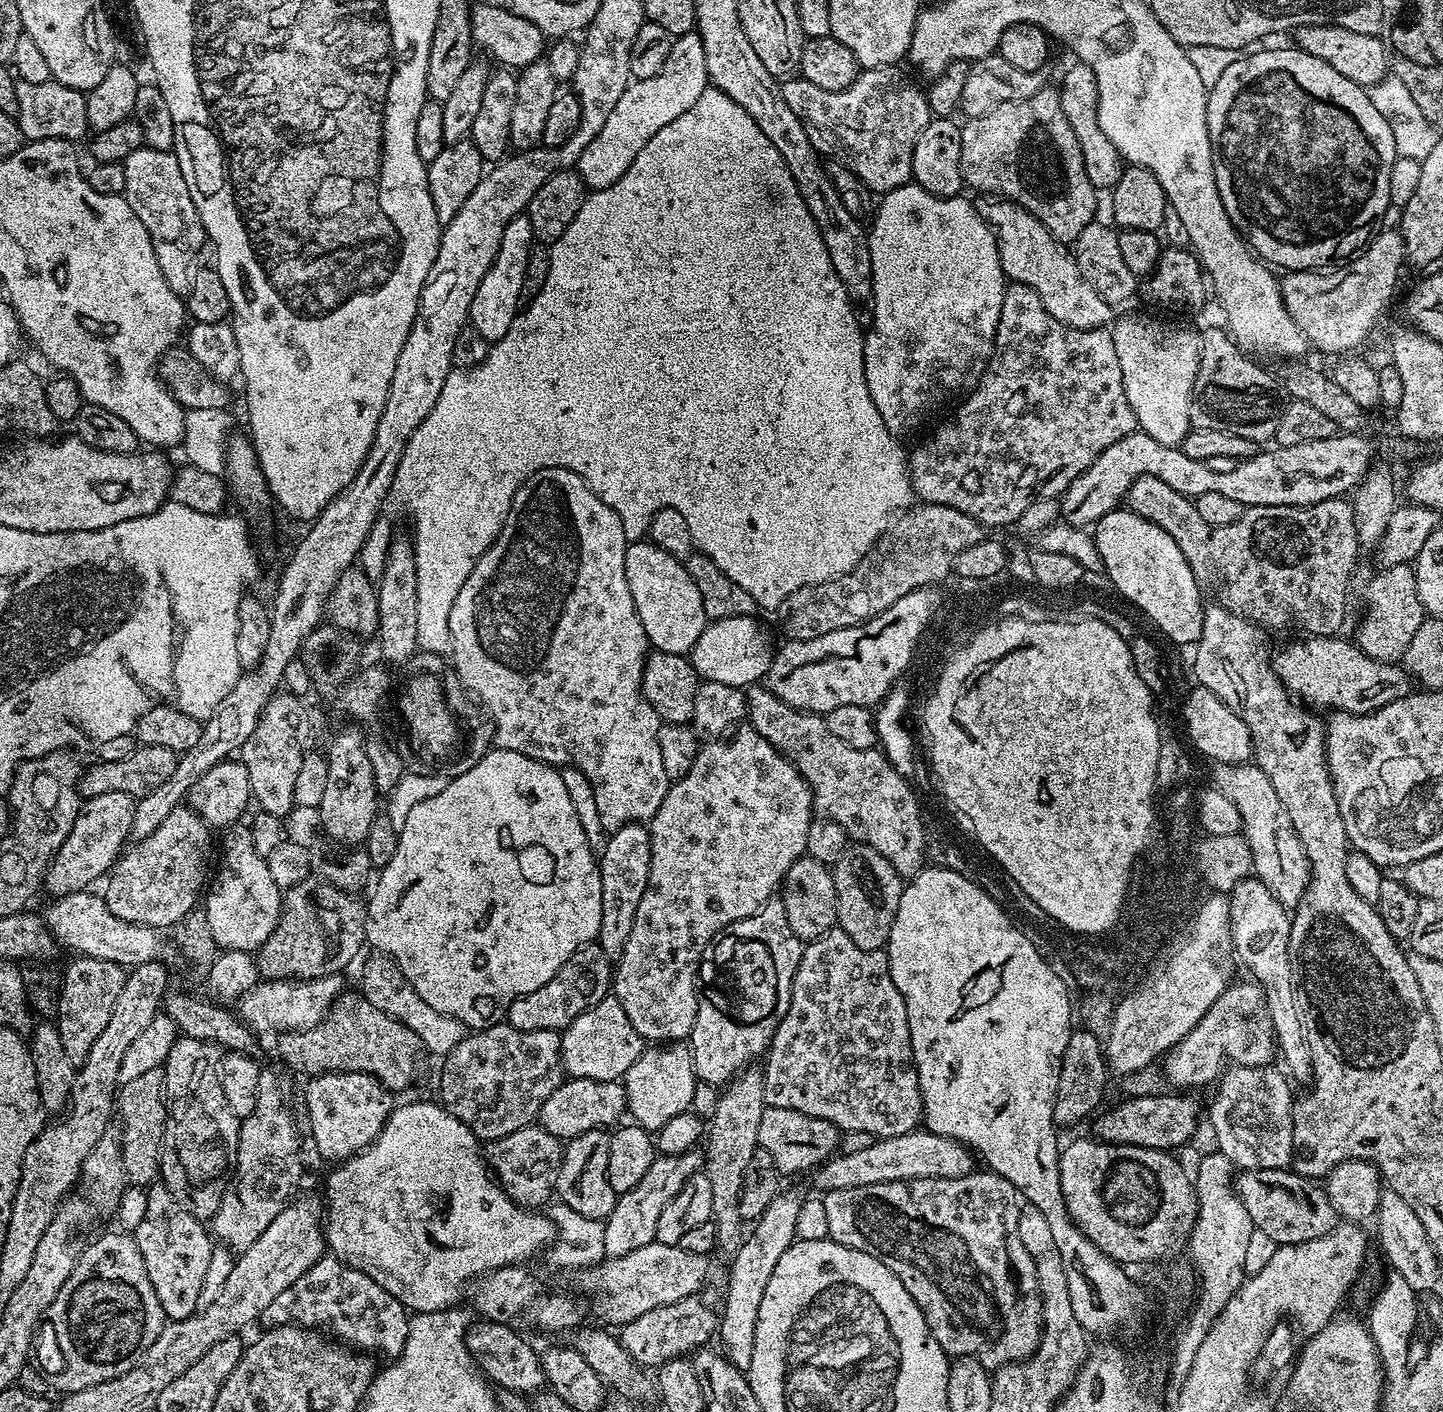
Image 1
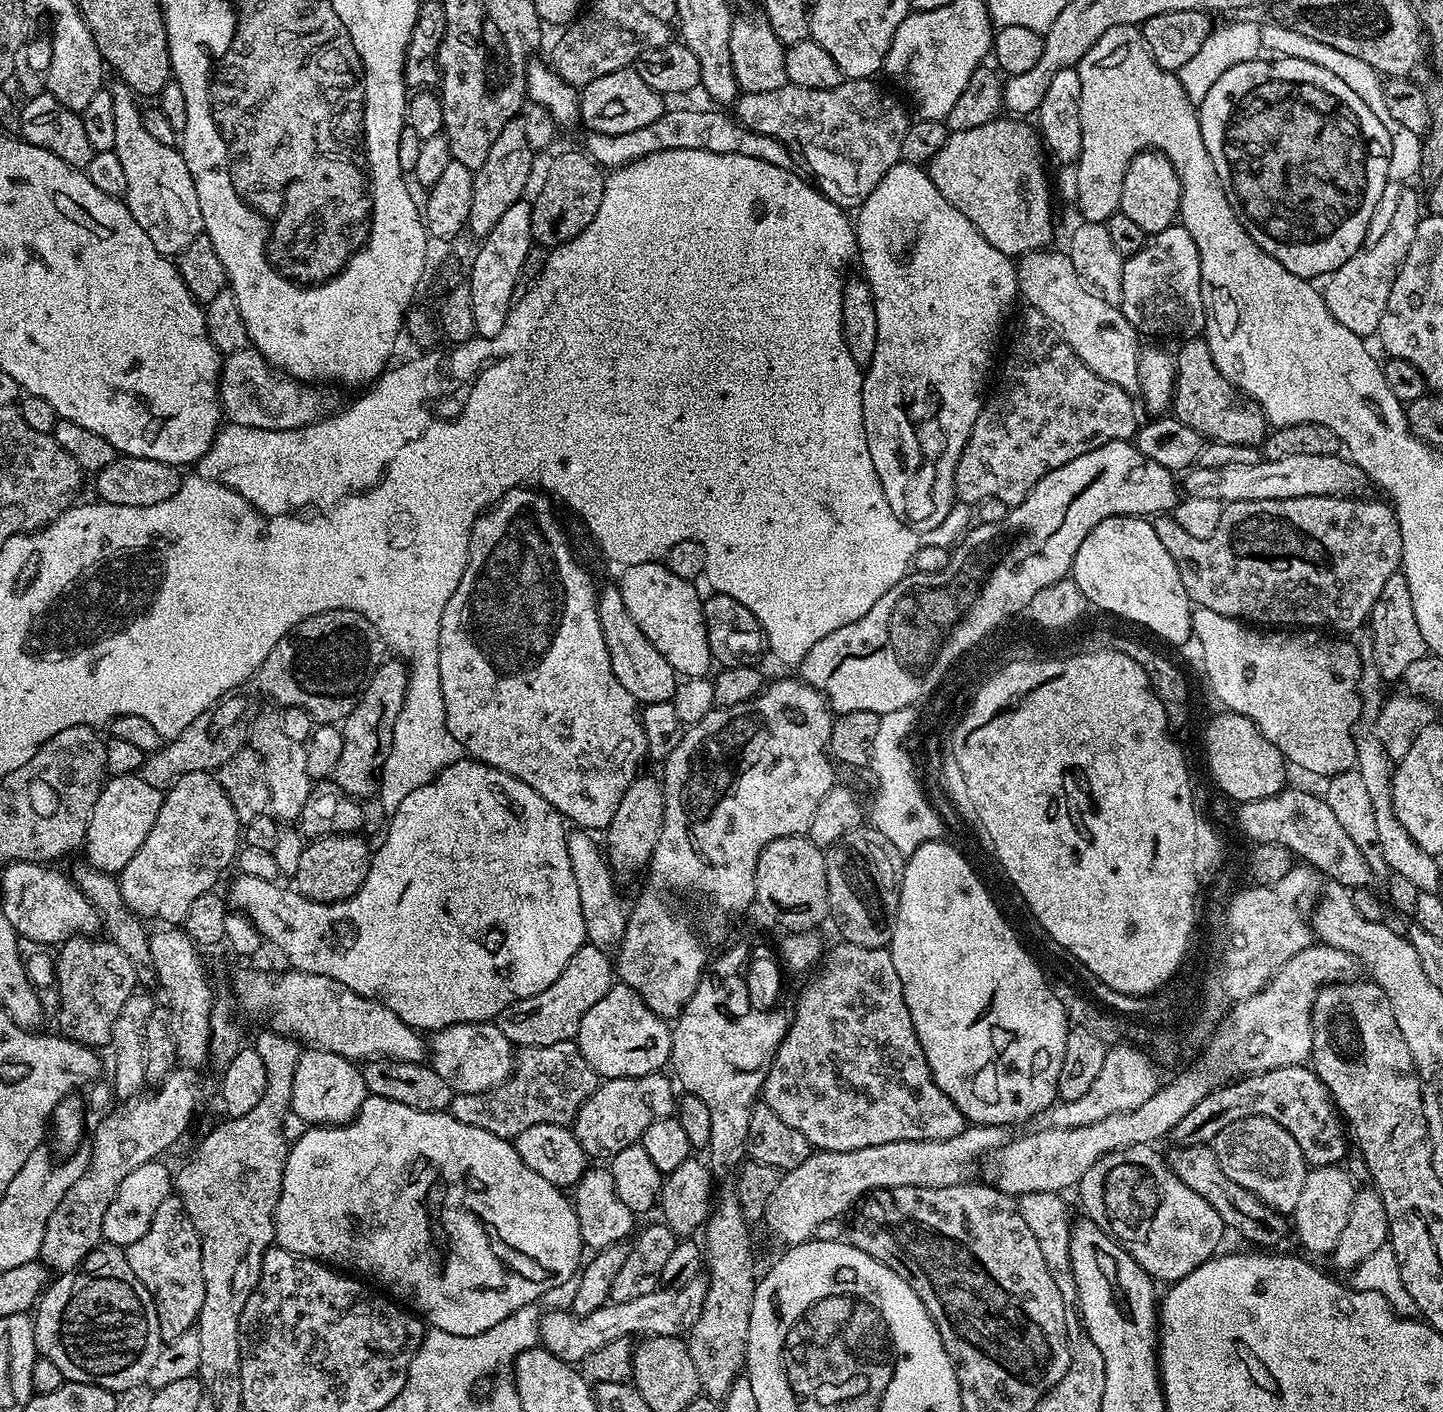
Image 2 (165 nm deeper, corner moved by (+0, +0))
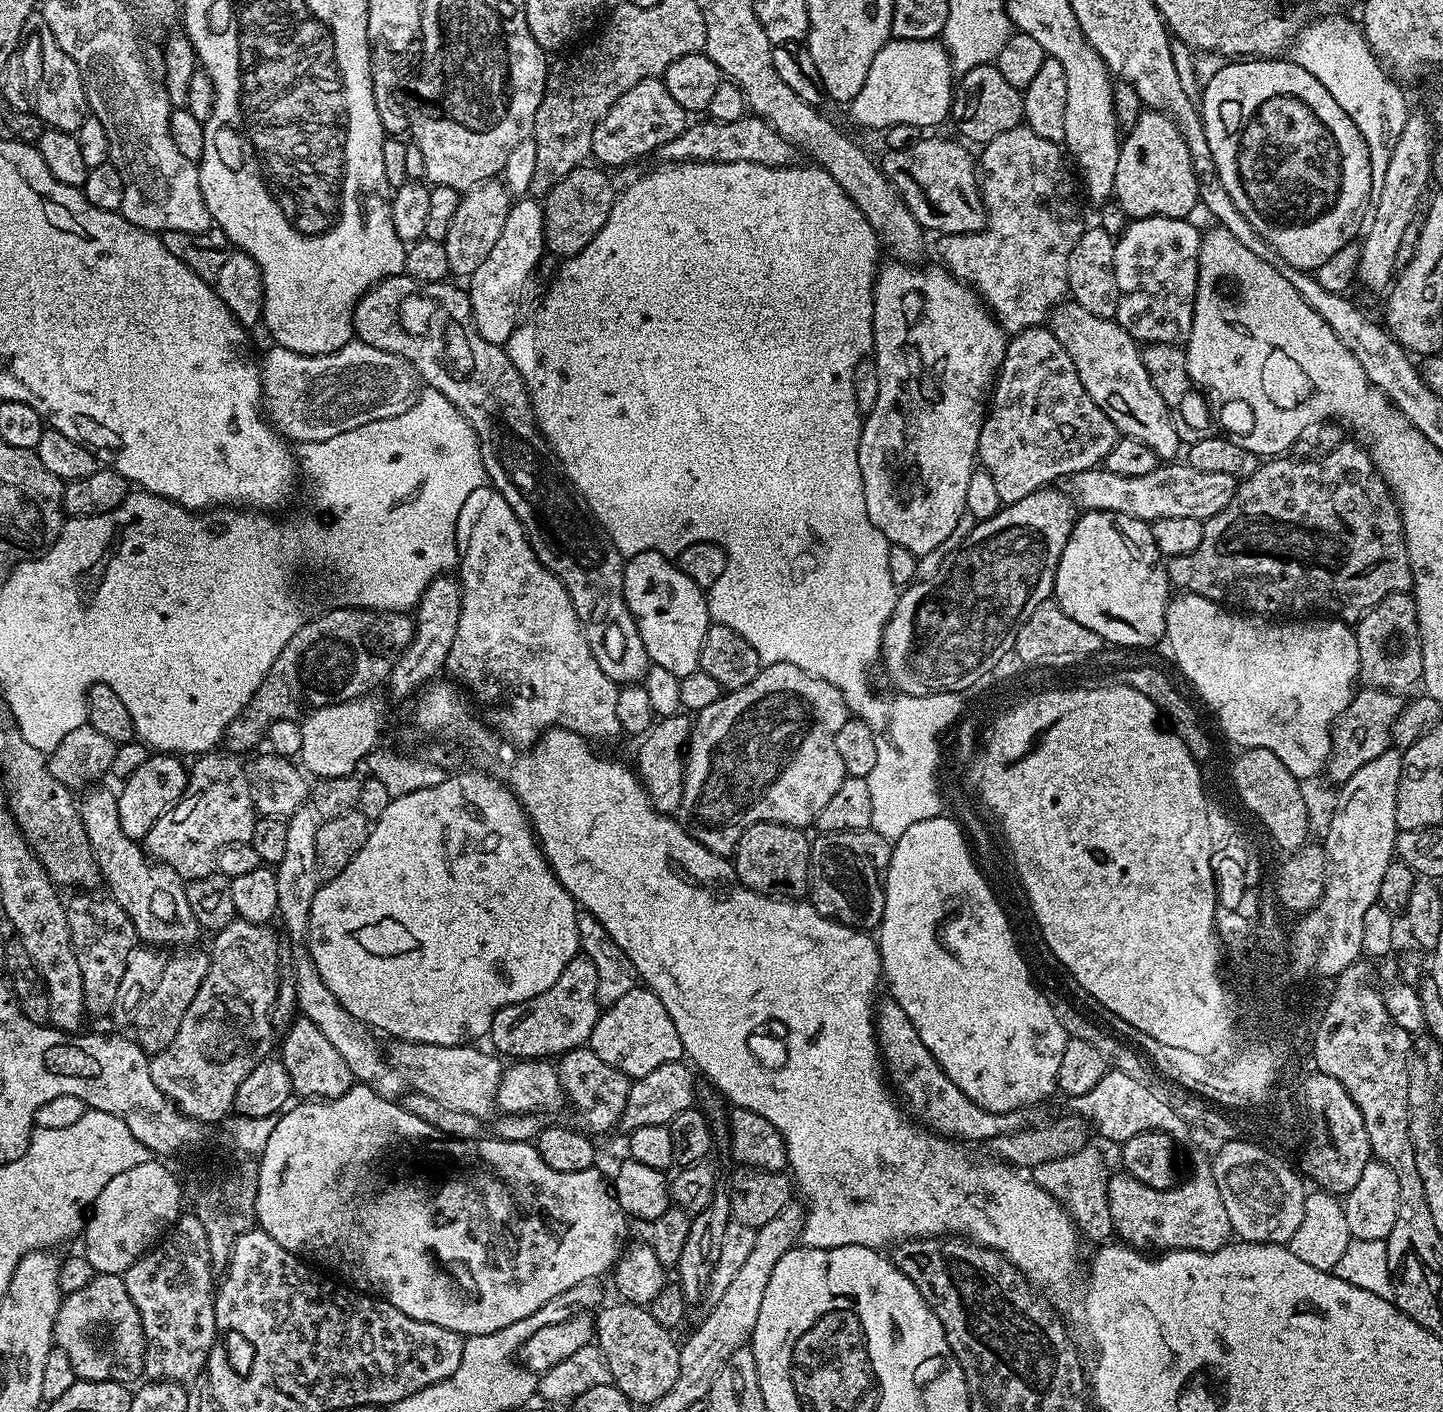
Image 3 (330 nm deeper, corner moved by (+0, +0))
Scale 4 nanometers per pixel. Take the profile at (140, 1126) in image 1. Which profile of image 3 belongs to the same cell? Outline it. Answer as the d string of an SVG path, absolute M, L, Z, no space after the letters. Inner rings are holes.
M192 946L187 950L180 950L176 956L167 961L162 970L162 978L158 986L150 990L150 994L138 1006L136 1015L132 1017L131 1027L136 1028L134 1039L143 1052L149 1057L157 1056L170 1042L174 1042L174 1034L178 1034L178 1026L182 1026L182 1018L186 1010L190 1010L190 1002L194 1002L194 994L198 994L198 986L206 978L212 965L211 955L207 951L199 952L199 947Z

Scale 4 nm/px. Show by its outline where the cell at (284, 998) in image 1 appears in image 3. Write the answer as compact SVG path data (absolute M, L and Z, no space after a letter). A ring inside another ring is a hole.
M407 1042L393 1043L390 1060L397 1069L403 1071L404 1079L415 1091L426 1094L426 1098L435 1098L436 1101L450 1106L450 1110L462 1110L471 1116L481 1118L491 1117L497 1111L496 1089L500 1087L502 1079L502 1064L495 1060L497 1057L491 1051L479 1052L479 1047L465 1046L434 1046L433 1044L410 1044Z

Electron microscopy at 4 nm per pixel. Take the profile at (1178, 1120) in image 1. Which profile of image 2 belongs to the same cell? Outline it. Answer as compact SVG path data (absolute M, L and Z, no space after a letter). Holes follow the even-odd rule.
M1304 1064L1266 1070L1258 1076L1245 1076L1223 1088L1215 1088L1172 1128L1170 1136L1176 1139L1173 1141L1177 1145L1206 1144L1214 1139L1218 1130L1226 1130L1230 1122L1247 1116L1265 1116L1278 1122L1278 1126L1285 1128L1290 1138L1298 1142L1311 1167L1339 1165L1340 1159L1349 1155L1345 1121L1334 1107L1328 1088L1316 1077L1315 1071Z

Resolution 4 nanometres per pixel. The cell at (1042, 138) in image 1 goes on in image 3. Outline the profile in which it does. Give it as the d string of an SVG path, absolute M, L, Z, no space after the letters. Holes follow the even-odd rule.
M932 136L929 140L928 137L920 139L906 150L883 153L885 176L900 192L900 199L910 214L914 214L921 228L929 233L940 232L944 236L970 234L981 232L988 223L984 195L980 192L977 161L963 148L965 145L959 139L956 140ZM912 184L916 187L916 192L912 192Z

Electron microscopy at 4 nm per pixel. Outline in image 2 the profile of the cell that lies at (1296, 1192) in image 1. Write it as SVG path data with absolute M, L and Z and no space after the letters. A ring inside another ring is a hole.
M1211 1143L1172 1146L1172 1149L1166 1152L1166 1159L1178 1182L1190 1186L1194 1194L1206 1198L1206 1202L1210 1202L1210 1206L1218 1210L1218 1218L1222 1218L1225 1229L1232 1231L1233 1228L1238 1235L1245 1236L1252 1243L1249 1245L1276 1246L1287 1232L1289 1235L1289 1221L1287 1224L1284 1221L1287 1219L1281 1213L1275 1212L1270 1205L1263 1204L1257 1196L1250 1194L1250 1190L1238 1186L1238 1182L1226 1178L1222 1166L1218 1166L1218 1158L1214 1154Z

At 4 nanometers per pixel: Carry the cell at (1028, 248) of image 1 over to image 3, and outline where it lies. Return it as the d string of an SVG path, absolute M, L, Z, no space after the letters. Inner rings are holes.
M1061 302L1050 317L1050 327L1066 354L1070 354L1070 362L1074 362L1078 378L1082 378L1082 386L1086 386L1090 398L1094 398L1110 422L1114 422L1117 433L1138 438L1138 442L1154 450L1161 461L1175 461L1179 457L1176 455L1182 452L1181 438L1166 402L1162 402L1162 394L1154 390L1154 382L1150 382L1150 374L1146 374L1146 366L1142 366L1141 345L1130 333L1115 319L1098 318L1074 302Z

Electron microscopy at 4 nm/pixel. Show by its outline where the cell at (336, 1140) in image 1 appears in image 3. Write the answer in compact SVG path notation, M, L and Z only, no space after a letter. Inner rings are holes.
M303 1018L293 1019L283 1036L284 1045L280 1052L278 1048L278 1056L286 1066L286 1074L290 1074L292 1091L297 1097L333 1100L354 1086L354 1077L350 1066L346 1066L346 1058L342 1058L342 1054L330 1046L330 1038L326 1038L326 1034L322 1034L314 1022Z

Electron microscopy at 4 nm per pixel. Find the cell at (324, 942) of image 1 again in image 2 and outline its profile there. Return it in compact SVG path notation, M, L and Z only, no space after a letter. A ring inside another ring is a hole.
M337 834L318 836L305 843L301 850L297 874L294 877L295 891L301 892L308 900L333 904L335 900L348 900L355 896L372 865L373 849L360 834Z

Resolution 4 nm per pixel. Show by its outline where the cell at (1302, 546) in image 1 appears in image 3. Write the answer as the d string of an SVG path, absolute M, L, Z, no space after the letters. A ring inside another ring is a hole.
M1360 442L1340 444L1338 450L1330 450L1328 456L1317 460L1265 459L1252 474L1237 483L1236 493L1231 502L1221 512L1204 521L1204 533L1202 542L1198 542L1198 550L1194 550L1190 554L1171 557L1167 561L1166 567L1168 582L1173 589L1179 590L1181 593L1189 592L1195 596L1201 596L1232 610L1243 610L1248 614L1276 614L1272 612L1304 614L1307 613L1304 611L1309 608L1312 611L1309 613L1327 614L1329 617L1345 622L1359 622L1375 604L1382 602L1382 598L1395 592L1408 592L1412 586L1412 571L1406 550L1400 507L1396 505L1396 500L1392 497L1392 491L1389 490L1388 483L1385 482L1382 473L1374 466L1368 448Z

